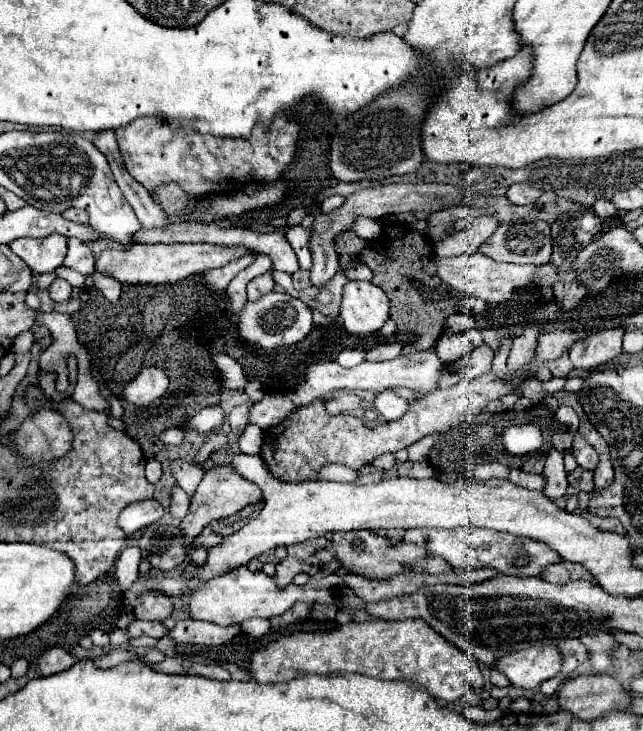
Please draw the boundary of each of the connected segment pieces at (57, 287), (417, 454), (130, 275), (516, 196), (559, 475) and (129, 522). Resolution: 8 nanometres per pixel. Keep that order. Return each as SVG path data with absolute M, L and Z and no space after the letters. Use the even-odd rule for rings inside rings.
M57 279L55 285L49 287L49 297L57 303L61 301L69 301L71 299L71 285L65 279Z
M433 433L433 435L427 435L427 437L419 439L419 441L415 441L415 443L409 447L409 459L411 459L411 461L427 461L427 453L431 451L431 447L433 447L433 443L437 441L439 435L441 435L441 433Z
M177 243L177 245L133 245L131 249L107 249L103 253L103 275L115 277L121 283L175 283L189 275L197 275L203 271L211 271L217 267L223 267L247 253L255 253L251 249L243 247L223 247L223 245L211 245L211 243Z
M511 185L507 189L507 199L515 205L527 205L527 203L533 203L543 191L541 189L535 189L531 185Z
M557 449L549 451L541 475L545 479L545 487L543 487L545 497L561 499L567 495L567 487L569 487L567 471L563 469L563 455Z
M157 499L149 501L135 501L127 505L121 515L119 515L119 527L127 533L133 535L135 531L159 521L163 517L163 505Z

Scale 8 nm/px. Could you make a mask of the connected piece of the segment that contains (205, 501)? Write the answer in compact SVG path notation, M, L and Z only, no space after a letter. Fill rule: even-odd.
M229 465L221 467L221 469L215 469L215 471L207 471L205 477L201 479L197 491L193 493L191 497L191 505L189 505L189 515L181 521L181 529L183 529L183 537L187 537L187 541L191 543L197 535L203 533L203 529L215 521L215 519L221 519L221 517L229 517L229 515L235 515L239 509L255 503L255 501L261 501L263 499L263 493L257 485L253 485L251 481L239 477Z

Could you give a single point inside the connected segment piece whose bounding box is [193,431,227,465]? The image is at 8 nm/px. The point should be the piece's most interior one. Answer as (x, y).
(215, 441)

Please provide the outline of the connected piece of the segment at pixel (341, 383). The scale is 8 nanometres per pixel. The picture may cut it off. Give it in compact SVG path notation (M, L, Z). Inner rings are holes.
M413 351L413 353L399 355L397 359L381 361L381 363L363 361L353 369L343 369L335 361L311 361L309 365L305 365L305 375L307 375L305 385L301 385L289 394L293 403L297 407L301 407L301 405L307 405L309 401L315 401L315 399L327 399L327 395L333 395L335 391L341 391L341 389L347 389L347 391L367 389L367 391L381 393L385 389L409 387L409 389L419 389L419 391L431 393L439 385L441 369L443 369L443 363L439 361L439 357L433 351Z

